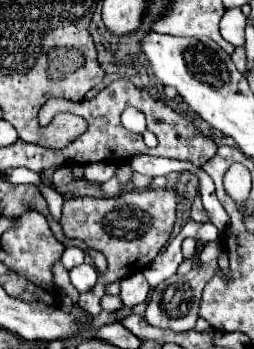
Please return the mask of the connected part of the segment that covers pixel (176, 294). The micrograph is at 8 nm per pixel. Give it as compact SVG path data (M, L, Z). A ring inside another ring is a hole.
M210 241L210 251L204 249L200 253L198 265L188 275L182 275L182 277L172 275L170 279L166 279L158 287L154 287L154 291L148 299L148 307L146 307L146 321L152 327L162 327L162 329L172 329L172 331L194 329L196 319L198 319L198 305L200 305L202 289L204 289L206 281L210 281L210 277L214 277L214 273L218 271L218 255L220 253L222 253L220 241Z

